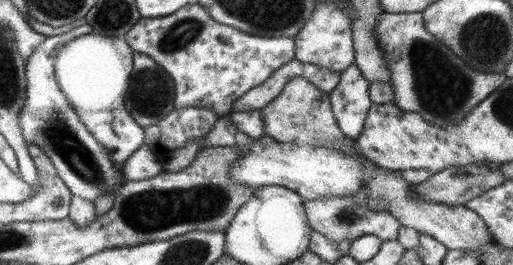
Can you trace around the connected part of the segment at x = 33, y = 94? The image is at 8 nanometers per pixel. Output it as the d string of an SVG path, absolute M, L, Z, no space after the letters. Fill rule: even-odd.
M72 29L61 35L46 36L30 52L30 58L26 59L24 64L26 100L24 106L18 111L18 127L20 127L20 135L24 137L27 144L34 143L44 151L71 195L94 203L96 197L104 192L116 193L116 189L124 184L126 177L121 173L120 167L112 165L106 149L82 125L54 79L54 58L64 43L71 41L76 35L78 33Z

